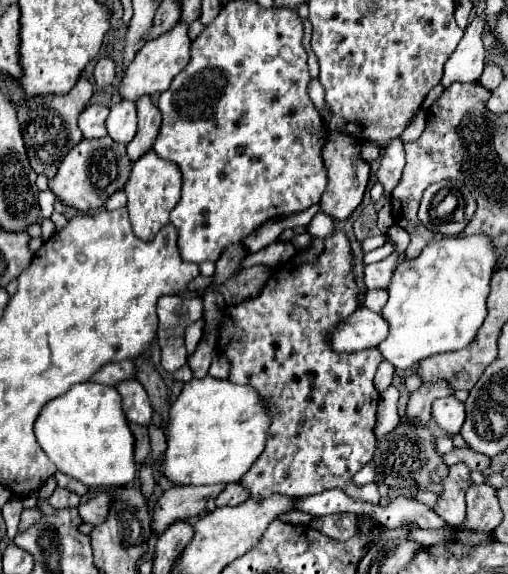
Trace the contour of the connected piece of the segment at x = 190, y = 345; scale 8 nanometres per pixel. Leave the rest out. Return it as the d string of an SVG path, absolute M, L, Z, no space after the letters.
M201 317L201 320L198 320L195 324L191 324L189 328L186 328L185 348L187 348L187 352L195 352L195 348L197 348L203 336L204 323L204 318Z

